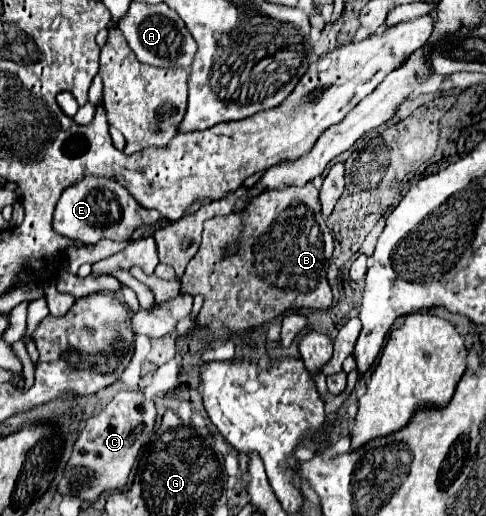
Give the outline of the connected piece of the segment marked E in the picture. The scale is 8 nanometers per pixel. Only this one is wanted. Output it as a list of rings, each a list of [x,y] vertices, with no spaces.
[[[83,178],[81,184],[69,186],[53,212],[53,230],[65,238],[81,240],[87,244],[97,244],[103,238],[109,240],[131,240],[135,230],[153,224],[159,220],[159,212],[141,208],[125,188],[121,188],[115,180],[109,178]]]

